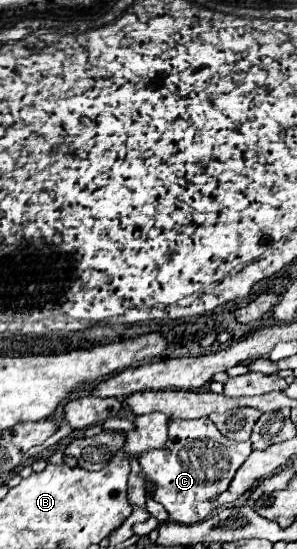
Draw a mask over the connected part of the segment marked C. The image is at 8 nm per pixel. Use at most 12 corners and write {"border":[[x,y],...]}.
{"border":[[208,418],[138,456],[172,522],[196,524],[250,456]]}

